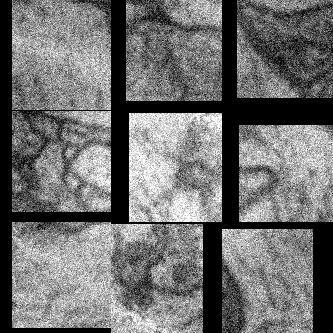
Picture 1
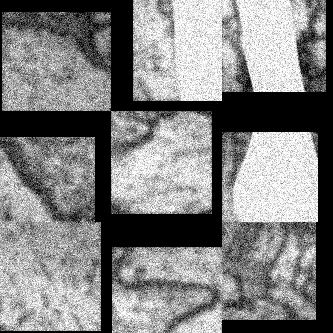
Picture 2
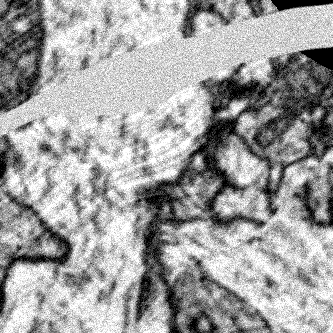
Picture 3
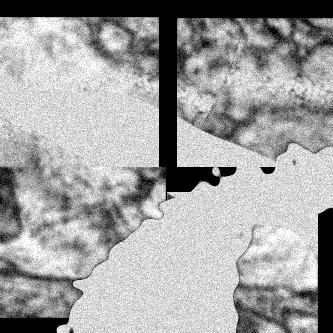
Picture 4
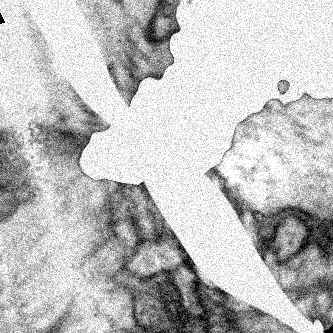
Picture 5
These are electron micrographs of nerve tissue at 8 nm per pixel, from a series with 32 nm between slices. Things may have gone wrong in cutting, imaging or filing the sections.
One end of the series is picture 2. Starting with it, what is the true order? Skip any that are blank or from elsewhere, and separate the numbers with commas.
2, 5, 3, 1, 4

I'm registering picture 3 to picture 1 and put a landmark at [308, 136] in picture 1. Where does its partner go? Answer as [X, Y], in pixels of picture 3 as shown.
[119, 237]

